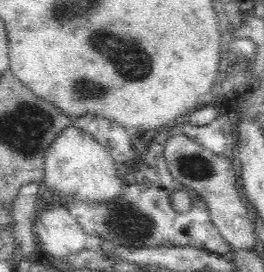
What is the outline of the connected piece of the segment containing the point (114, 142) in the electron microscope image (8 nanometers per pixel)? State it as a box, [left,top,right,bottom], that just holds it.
[73,114,137,167]

